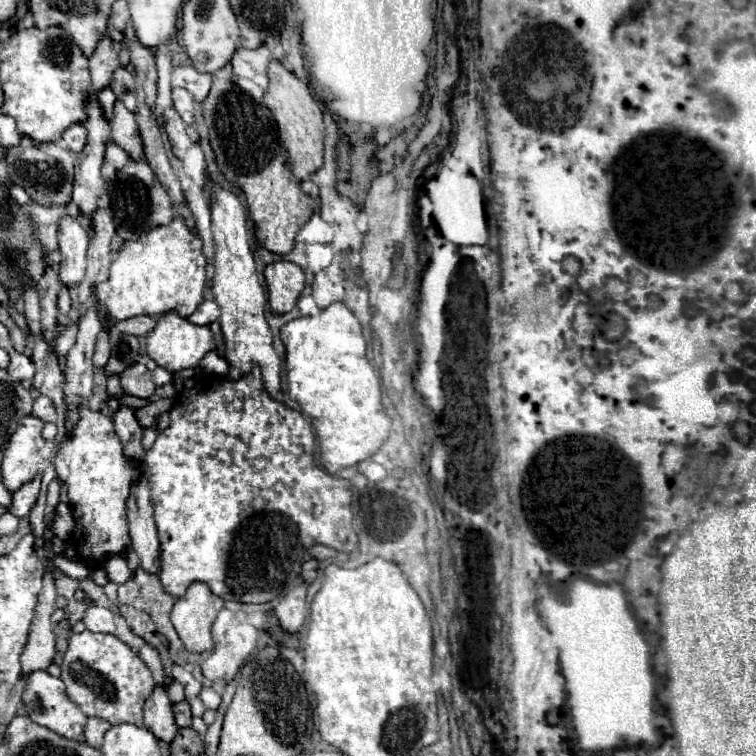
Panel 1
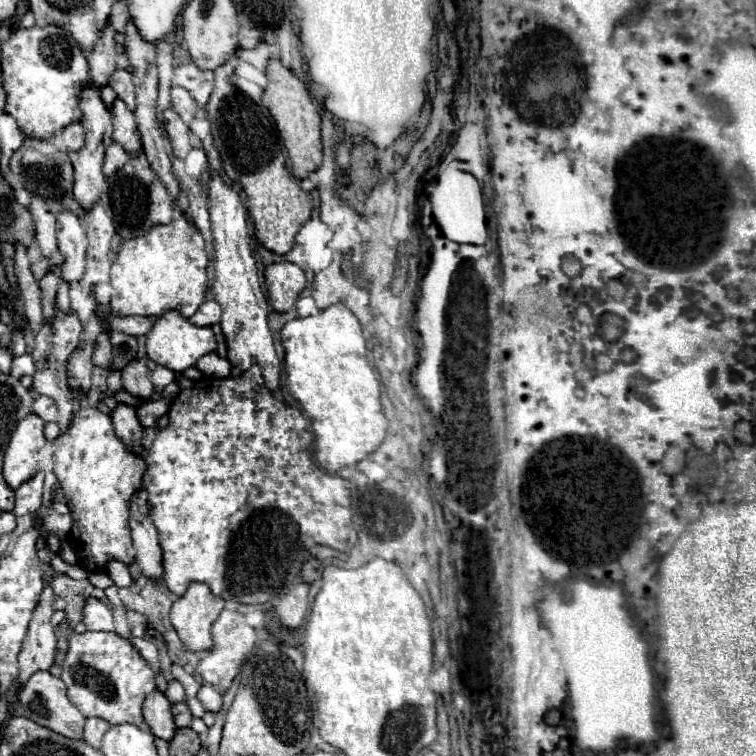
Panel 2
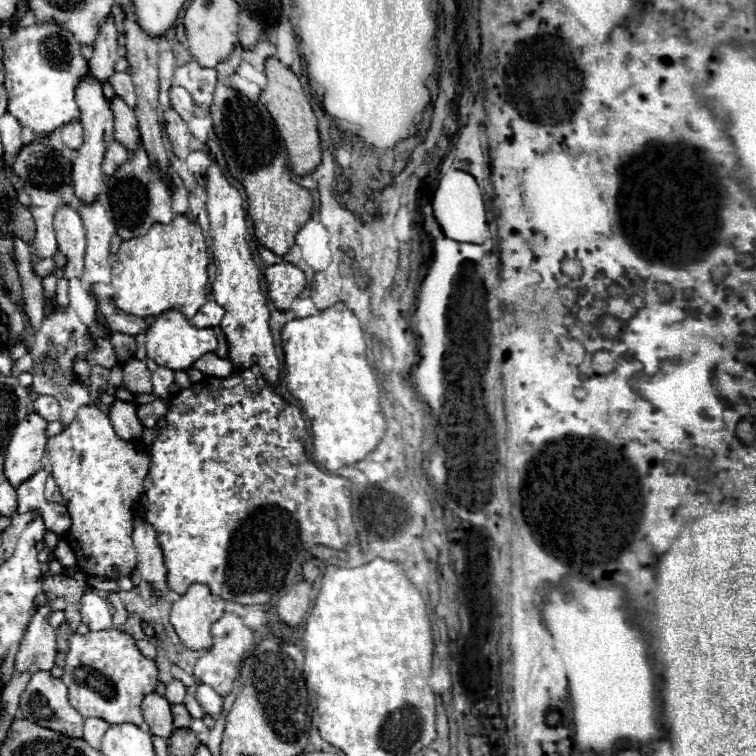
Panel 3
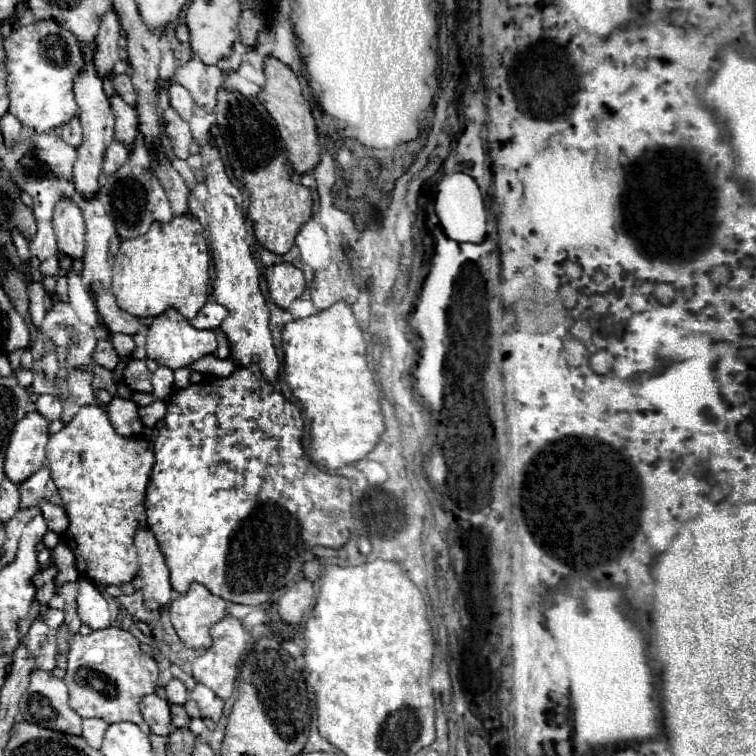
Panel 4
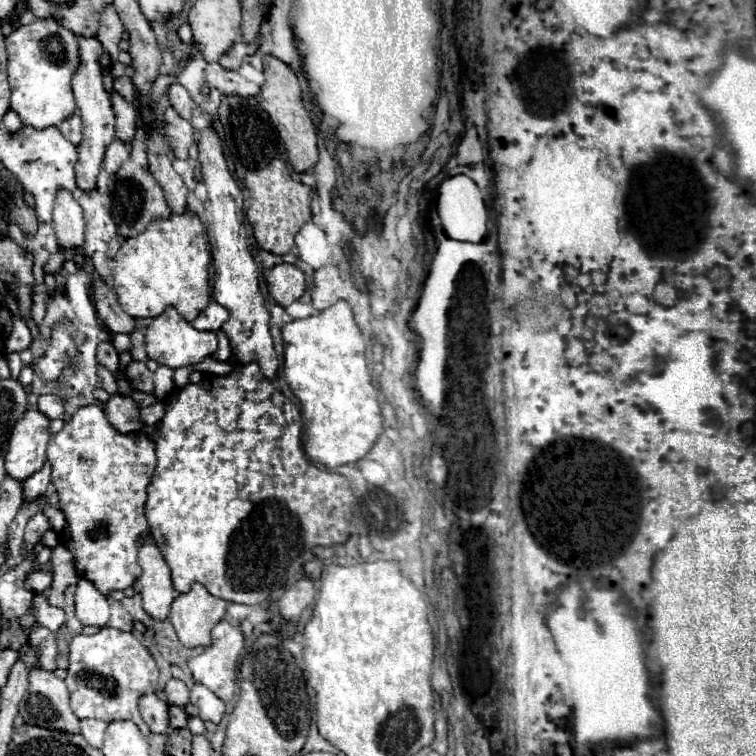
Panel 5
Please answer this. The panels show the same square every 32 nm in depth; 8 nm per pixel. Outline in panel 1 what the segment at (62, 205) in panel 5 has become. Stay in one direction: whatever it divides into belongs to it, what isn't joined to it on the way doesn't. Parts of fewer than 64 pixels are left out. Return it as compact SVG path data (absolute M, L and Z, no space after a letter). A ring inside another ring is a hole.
M66 216L60 222L60 282L72 290L80 284L86 272L86 250L88 250L88 232L80 226L76 218Z

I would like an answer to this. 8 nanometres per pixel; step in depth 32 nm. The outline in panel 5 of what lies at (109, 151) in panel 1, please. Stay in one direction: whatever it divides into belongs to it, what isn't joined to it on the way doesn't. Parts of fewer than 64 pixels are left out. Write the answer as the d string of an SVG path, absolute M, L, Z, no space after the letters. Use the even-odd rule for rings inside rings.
M114 140L108 148L106 148L106 156L104 156L104 164L102 168L110 174L114 174L122 164L124 160L128 160L128 146L120 140Z

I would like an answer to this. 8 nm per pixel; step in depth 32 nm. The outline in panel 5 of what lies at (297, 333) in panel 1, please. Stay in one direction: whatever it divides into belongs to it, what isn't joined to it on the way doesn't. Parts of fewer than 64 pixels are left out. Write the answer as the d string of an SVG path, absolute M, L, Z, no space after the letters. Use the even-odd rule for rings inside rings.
M340 300L314 316L308 316L304 320L292 320L282 328L282 340L284 380L288 382L290 390L302 406L302 418L306 426L304 450L308 458L314 460L314 464L322 464L326 468L338 468L362 460L372 450L384 428L378 402L378 388L372 384L372 376L366 366L366 342L352 316L352 308L348 306L348 302Z

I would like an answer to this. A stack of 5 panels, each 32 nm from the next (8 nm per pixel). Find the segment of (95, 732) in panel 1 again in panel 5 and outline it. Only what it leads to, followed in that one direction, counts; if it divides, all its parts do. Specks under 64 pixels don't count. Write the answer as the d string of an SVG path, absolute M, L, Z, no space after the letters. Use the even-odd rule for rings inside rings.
M82 720L80 724L82 724L82 736L86 738L86 742L94 748L100 748L108 724L104 720Z

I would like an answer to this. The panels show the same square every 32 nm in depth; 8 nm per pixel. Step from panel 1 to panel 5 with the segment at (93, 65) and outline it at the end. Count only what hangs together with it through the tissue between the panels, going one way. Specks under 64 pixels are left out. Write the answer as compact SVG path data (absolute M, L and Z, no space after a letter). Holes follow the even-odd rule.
M108 6L102 14L100 14L100 28L96 38L102 44L102 56L100 56L100 66L102 70L110 70L112 64L118 60L120 48L118 42L124 34L124 26L120 16L116 16L116 10L112 6Z

